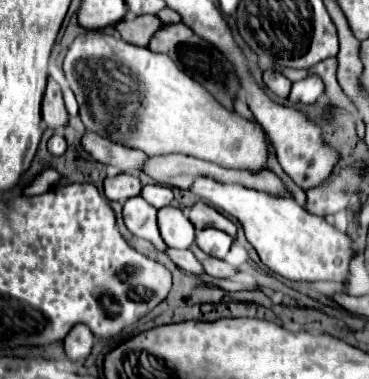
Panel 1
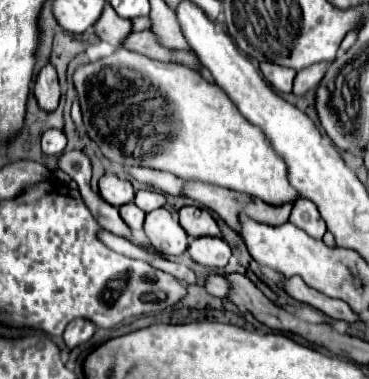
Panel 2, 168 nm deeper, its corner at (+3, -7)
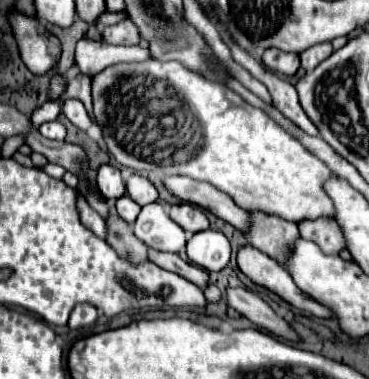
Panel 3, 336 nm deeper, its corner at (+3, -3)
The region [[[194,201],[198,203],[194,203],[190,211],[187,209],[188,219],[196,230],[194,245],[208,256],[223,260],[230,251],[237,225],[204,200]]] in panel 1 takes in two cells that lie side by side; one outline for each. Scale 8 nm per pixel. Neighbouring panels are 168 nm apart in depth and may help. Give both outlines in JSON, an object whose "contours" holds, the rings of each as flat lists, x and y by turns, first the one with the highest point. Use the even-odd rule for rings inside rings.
{"contours":[[[196,199,194,201,198,203,194,203,190,211,187,209,187,216,196,231,213,228,224,231,233,238,236,236,237,225,232,222,229,216,214,208,211,204,207,204,204,200]],[[207,228,195,232,195,246,198,246,208,256,223,260,230,251,233,237,219,231,219,229]]]}

